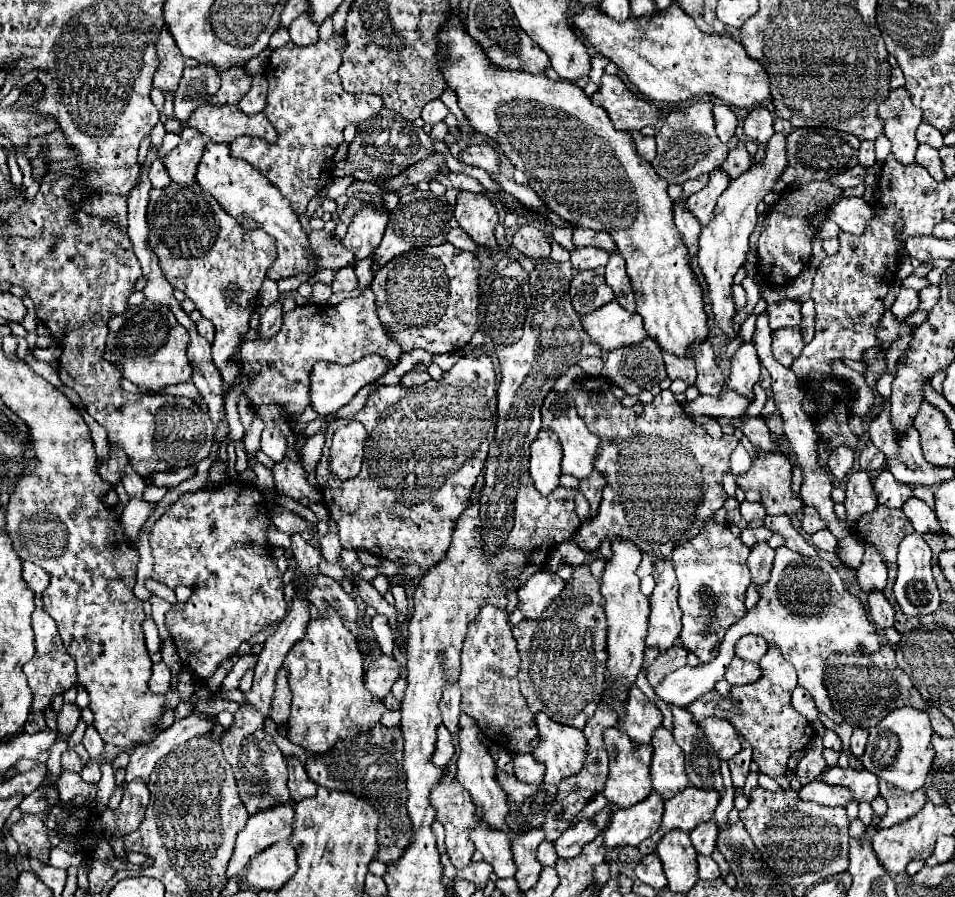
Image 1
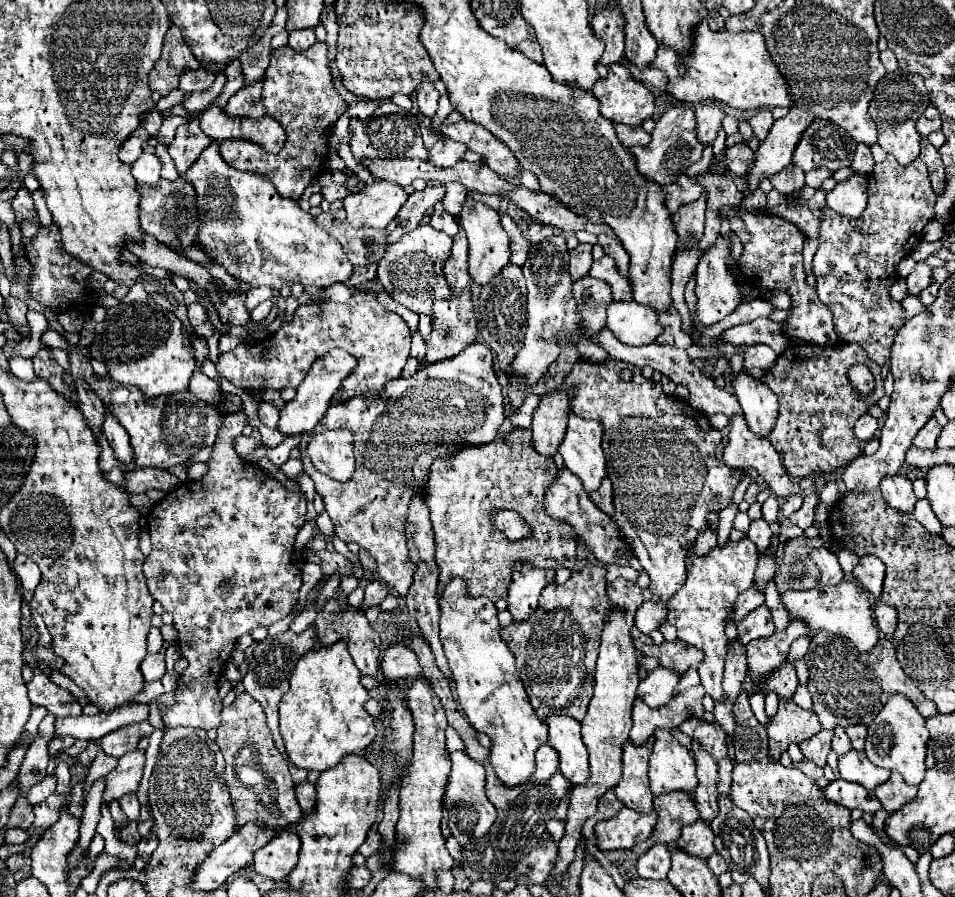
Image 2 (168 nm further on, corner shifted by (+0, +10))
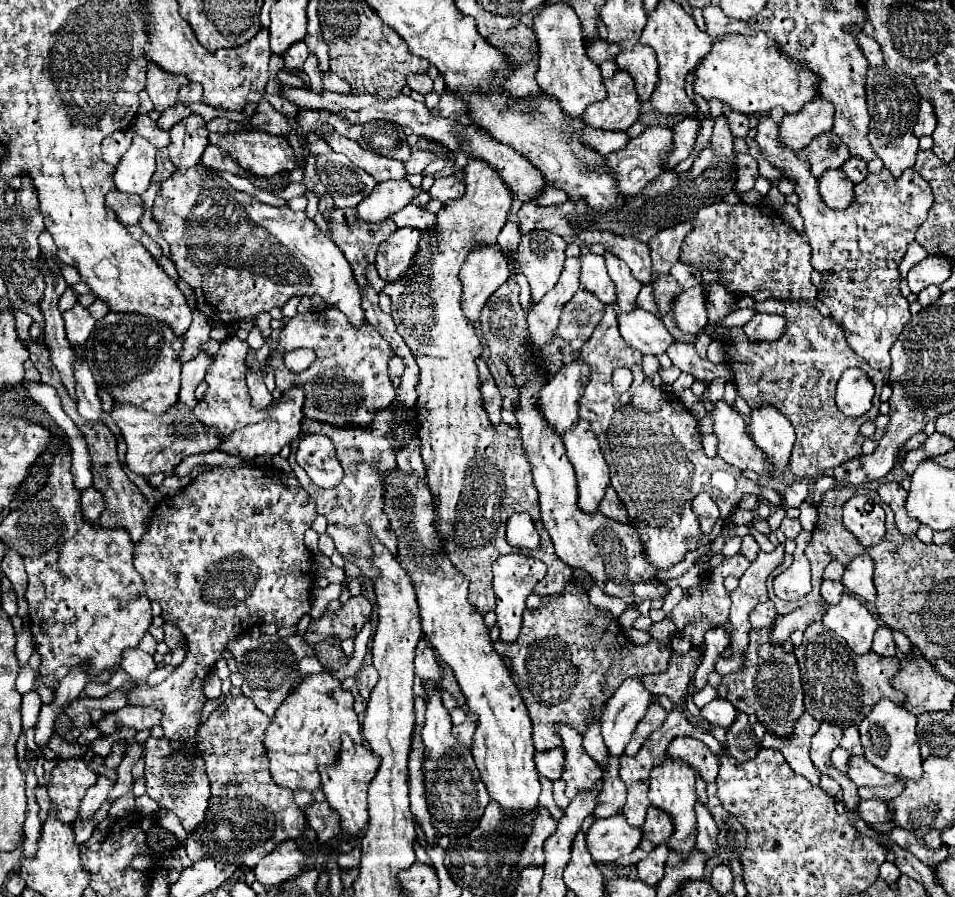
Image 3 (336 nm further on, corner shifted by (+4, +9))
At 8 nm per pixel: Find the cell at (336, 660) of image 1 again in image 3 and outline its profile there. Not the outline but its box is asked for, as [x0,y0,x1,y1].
[264,670,362,794]

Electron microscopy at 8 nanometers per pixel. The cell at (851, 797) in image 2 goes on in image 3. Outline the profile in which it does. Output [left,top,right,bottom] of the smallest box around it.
[858,800,892,824]

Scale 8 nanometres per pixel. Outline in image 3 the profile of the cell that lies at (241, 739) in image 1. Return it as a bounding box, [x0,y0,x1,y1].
[184,694,304,870]

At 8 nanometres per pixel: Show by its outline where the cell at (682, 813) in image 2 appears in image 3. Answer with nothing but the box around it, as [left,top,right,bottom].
[618,806,674,864]

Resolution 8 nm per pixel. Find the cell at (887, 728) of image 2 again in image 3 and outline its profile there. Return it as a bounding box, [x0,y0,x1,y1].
[860,700,922,780]

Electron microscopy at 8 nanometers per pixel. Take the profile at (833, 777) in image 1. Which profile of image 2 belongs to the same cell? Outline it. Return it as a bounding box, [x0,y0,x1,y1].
[838,749,890,789]

